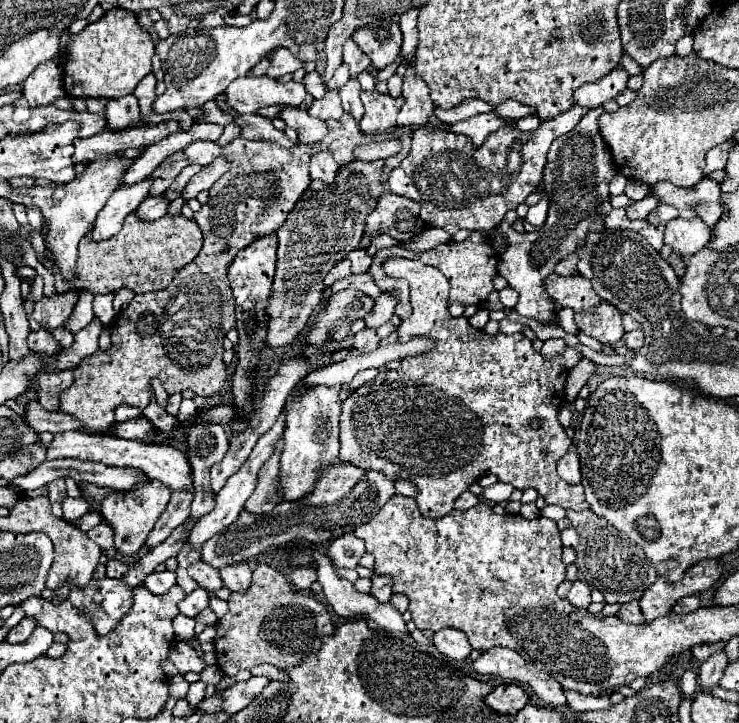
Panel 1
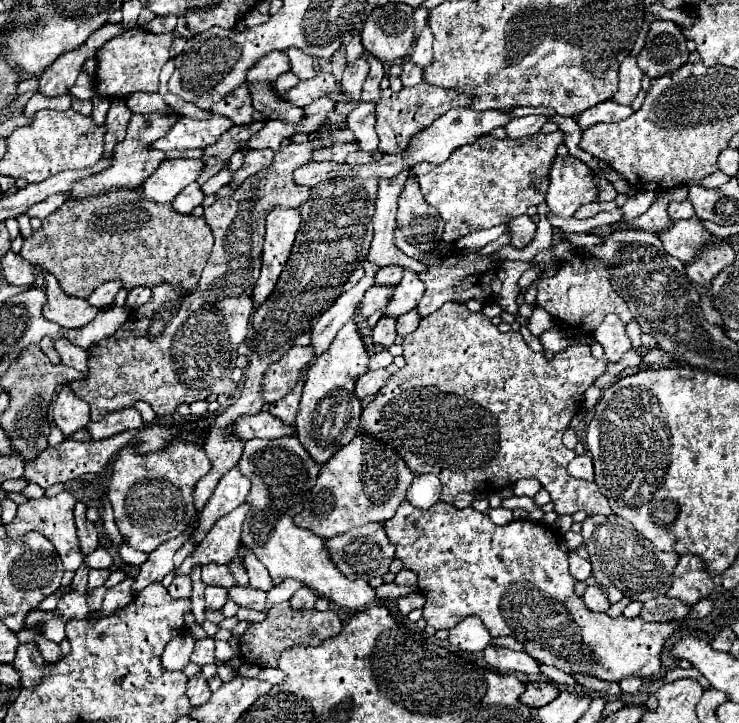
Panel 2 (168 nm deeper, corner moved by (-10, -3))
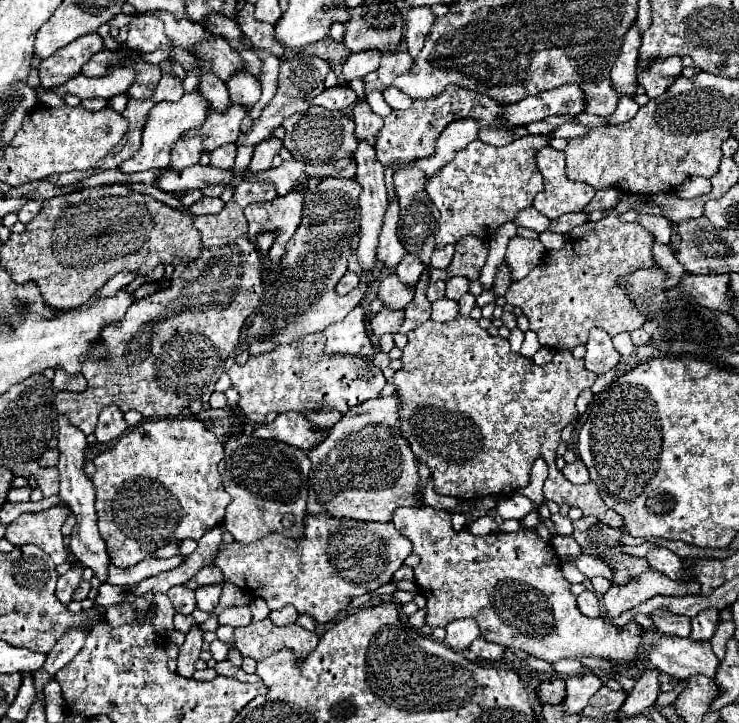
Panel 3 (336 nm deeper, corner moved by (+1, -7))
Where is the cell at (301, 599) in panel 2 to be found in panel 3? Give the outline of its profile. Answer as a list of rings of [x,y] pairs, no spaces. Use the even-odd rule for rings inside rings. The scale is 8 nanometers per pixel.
[[[283,608],[283,610],[271,612],[271,614],[269,614],[269,620],[271,620],[275,626],[295,624],[295,620],[297,620],[297,610],[295,610],[295,608]]]

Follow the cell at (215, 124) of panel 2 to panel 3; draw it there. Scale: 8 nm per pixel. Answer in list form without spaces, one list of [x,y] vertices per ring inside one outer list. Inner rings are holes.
[[[233,104],[231,108],[227,108],[227,112],[211,112],[201,128],[189,130],[183,138],[201,134],[205,138],[205,150],[213,152],[215,148],[235,142],[239,138],[239,126],[245,116],[247,116],[245,106]]]

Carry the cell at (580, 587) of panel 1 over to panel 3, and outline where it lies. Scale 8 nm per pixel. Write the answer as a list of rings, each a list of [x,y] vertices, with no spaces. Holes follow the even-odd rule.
[[[589,590],[581,592],[577,596],[577,606],[589,618],[599,618],[601,616],[601,602],[599,602],[599,598],[597,598],[595,592],[589,592]]]

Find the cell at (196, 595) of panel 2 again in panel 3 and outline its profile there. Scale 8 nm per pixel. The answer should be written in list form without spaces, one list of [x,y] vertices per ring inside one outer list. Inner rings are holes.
[[[193,628],[193,630],[187,634],[185,644],[179,648],[179,656],[177,656],[177,670],[179,670],[179,674],[181,674],[181,676],[191,678],[191,674],[195,672],[193,664],[199,660],[201,644],[203,644],[201,630],[199,630],[199,628]]]

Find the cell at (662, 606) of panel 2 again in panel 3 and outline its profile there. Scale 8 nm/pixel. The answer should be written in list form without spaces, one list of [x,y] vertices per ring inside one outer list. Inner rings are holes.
[[[653,612],[649,614],[653,618],[653,622],[657,624],[659,632],[663,634],[673,634],[673,636],[689,636],[691,632],[691,618],[685,616],[673,616],[671,612]]]

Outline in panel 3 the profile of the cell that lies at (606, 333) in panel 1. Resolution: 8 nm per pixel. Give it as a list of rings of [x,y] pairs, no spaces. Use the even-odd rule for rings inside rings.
[[[593,328],[589,332],[589,342],[585,344],[585,348],[585,368],[595,374],[609,372],[619,362],[619,352],[613,348],[611,336],[607,332],[601,332],[599,328]]]

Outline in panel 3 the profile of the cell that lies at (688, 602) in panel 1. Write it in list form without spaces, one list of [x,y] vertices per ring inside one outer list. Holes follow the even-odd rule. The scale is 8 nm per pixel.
[[[705,610],[699,612],[697,618],[691,618],[691,638],[693,640],[711,640],[719,624],[719,612],[717,610]]]

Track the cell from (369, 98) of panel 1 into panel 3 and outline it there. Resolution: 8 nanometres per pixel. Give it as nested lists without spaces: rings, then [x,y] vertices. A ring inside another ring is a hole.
[[[449,84],[439,96],[427,98],[427,100],[413,100],[411,108],[407,110],[393,110],[387,118],[385,118],[385,126],[381,128],[381,132],[377,134],[377,144],[375,144],[375,152],[377,152],[377,160],[383,166],[389,166],[391,162],[399,160],[401,164],[405,162],[413,162],[417,158],[429,158],[435,154],[435,140],[441,136],[441,132],[455,120],[461,118],[473,118],[479,122],[481,130],[479,130],[479,140],[487,142],[487,144],[495,144],[495,146],[507,146],[515,140],[513,136],[513,128],[509,126],[497,126],[497,120],[503,120],[505,114],[505,104],[473,92],[473,90],[465,90],[457,84]]]

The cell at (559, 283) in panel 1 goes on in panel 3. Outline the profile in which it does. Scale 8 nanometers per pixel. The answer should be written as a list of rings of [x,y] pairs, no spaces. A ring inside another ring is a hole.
[[[609,210],[605,218],[595,222],[593,232],[569,240],[561,250],[547,252],[537,268],[511,284],[505,298],[523,310],[529,328],[545,348],[573,350],[587,342],[591,328],[601,328],[609,336],[633,332],[645,324],[647,316],[635,308],[633,298],[627,296],[619,278],[641,268],[657,266],[651,252],[653,242],[653,234],[639,222],[621,222],[619,212]]]

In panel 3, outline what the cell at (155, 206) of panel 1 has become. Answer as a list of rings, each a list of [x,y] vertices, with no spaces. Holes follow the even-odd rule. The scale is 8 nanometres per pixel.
[[[203,196],[197,204],[193,204],[189,208],[189,212],[193,212],[195,216],[199,216],[199,214],[219,214],[223,210],[223,206],[225,206],[225,202],[221,198],[207,198],[207,196]]]

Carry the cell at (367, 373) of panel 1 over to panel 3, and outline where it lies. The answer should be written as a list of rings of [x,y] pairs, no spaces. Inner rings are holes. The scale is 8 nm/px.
[[[307,334],[291,344],[279,344],[271,352],[251,356],[245,366],[233,364],[229,368],[231,384],[239,392],[239,408],[255,422],[263,424],[269,412],[321,412],[337,410],[349,412],[353,406],[371,398],[379,398],[387,380],[369,356],[327,354],[323,352],[325,334]]]

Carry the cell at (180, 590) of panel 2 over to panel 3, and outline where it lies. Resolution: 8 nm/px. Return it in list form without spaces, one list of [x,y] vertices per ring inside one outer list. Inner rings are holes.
[[[175,586],[175,588],[171,588],[167,596],[169,596],[175,612],[179,612],[179,614],[189,616],[189,614],[193,614],[193,610],[197,608],[195,592],[193,592],[193,590],[187,590],[185,586]]]

